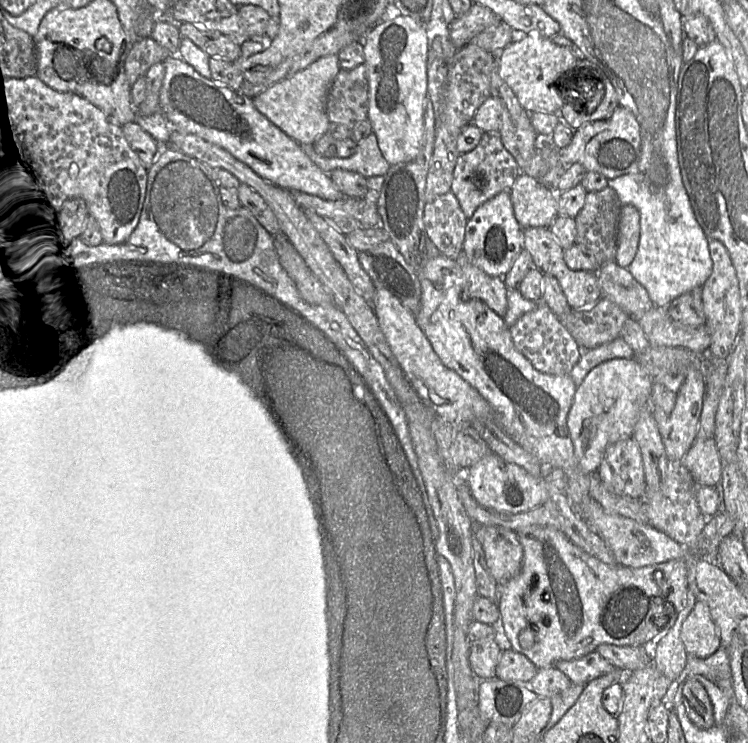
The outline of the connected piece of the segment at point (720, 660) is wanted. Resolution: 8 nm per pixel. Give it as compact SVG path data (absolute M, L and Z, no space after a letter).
M721 644L718 650L706 659L688 654L686 665L677 679L678 683L683 684L689 675L702 675L721 689L728 689L732 685L732 672L729 655L724 646Z

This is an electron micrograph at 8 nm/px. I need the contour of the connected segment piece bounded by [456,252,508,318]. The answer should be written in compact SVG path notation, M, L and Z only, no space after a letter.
M461 252L456 260L467 278L467 295L479 299L500 317L507 311L507 287L503 277L489 276L478 267L472 265Z

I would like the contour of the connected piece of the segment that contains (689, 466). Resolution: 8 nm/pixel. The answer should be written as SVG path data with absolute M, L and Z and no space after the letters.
M713 438L695 441L680 462L698 486L718 486L722 464Z

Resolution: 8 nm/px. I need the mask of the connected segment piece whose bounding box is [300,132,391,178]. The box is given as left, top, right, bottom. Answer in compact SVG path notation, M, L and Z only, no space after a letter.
M374 132L359 141L355 152L348 158L325 158L315 152L313 145L300 145L307 156L326 173L340 168L357 172L365 178L370 178L373 176L385 176L391 166L383 157Z

